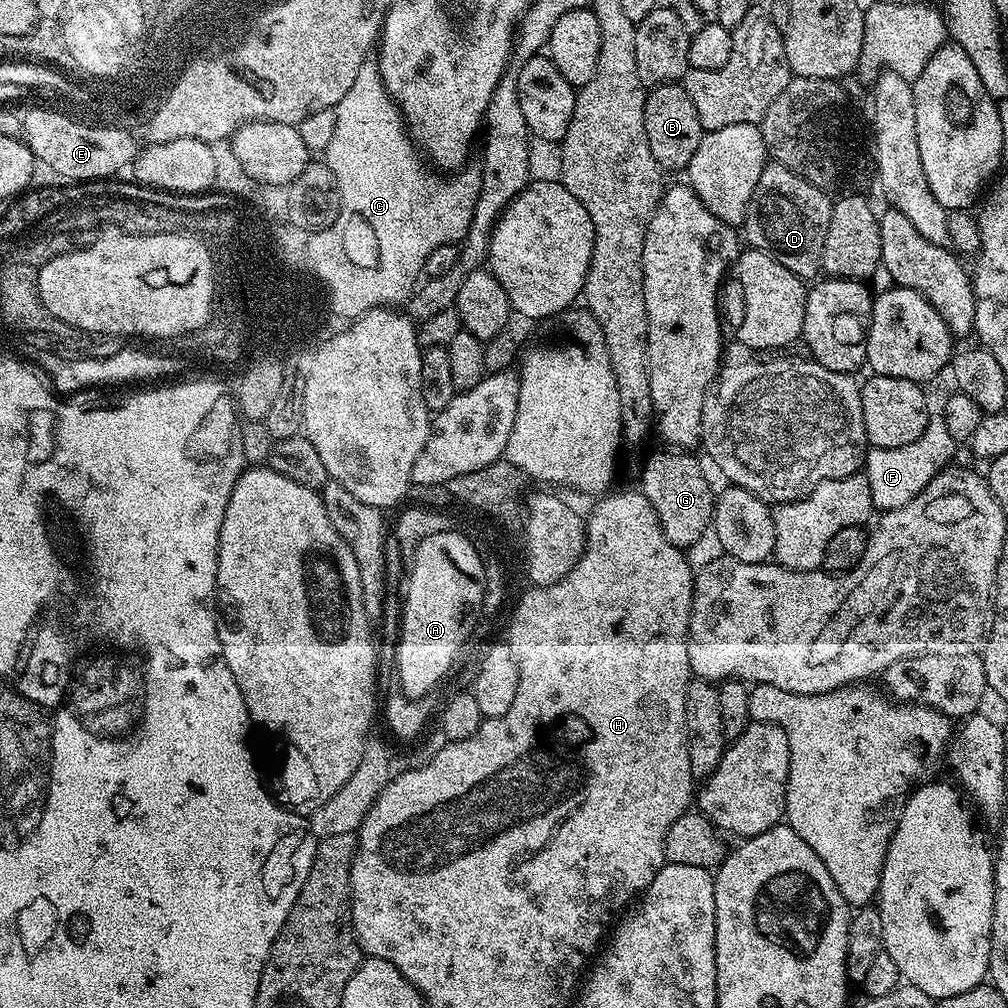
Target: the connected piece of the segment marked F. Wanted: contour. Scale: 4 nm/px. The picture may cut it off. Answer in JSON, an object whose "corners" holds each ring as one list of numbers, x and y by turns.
{"corners":[[936,414,929,419,926,430,910,446,898,446,897,448,873,448,869,447,864,454,864,466,862,475,870,482,870,498,873,509,881,513,890,510,898,510,906,506,931,480,943,472,953,463,952,455,958,448,958,441,950,438,950,429,946,426,943,415]]}

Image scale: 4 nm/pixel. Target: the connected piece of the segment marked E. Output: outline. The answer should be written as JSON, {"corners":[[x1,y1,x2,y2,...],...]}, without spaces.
{"corners":[[30,112,20,117,22,139,33,157,40,160,52,172,65,176,68,182,91,182,104,180,123,173,124,161,132,154,132,141,123,132,107,132,76,128,49,113]]}

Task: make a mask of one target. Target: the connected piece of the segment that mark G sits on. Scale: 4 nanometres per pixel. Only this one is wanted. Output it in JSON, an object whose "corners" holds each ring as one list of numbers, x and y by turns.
{"corners":[[664,450,668,452,652,452,644,469,640,472,639,491,650,502,654,514,660,523,662,534,681,550,688,550,704,535,709,535,712,526,712,512,716,508,716,496,695,460,695,455,684,450]]}

